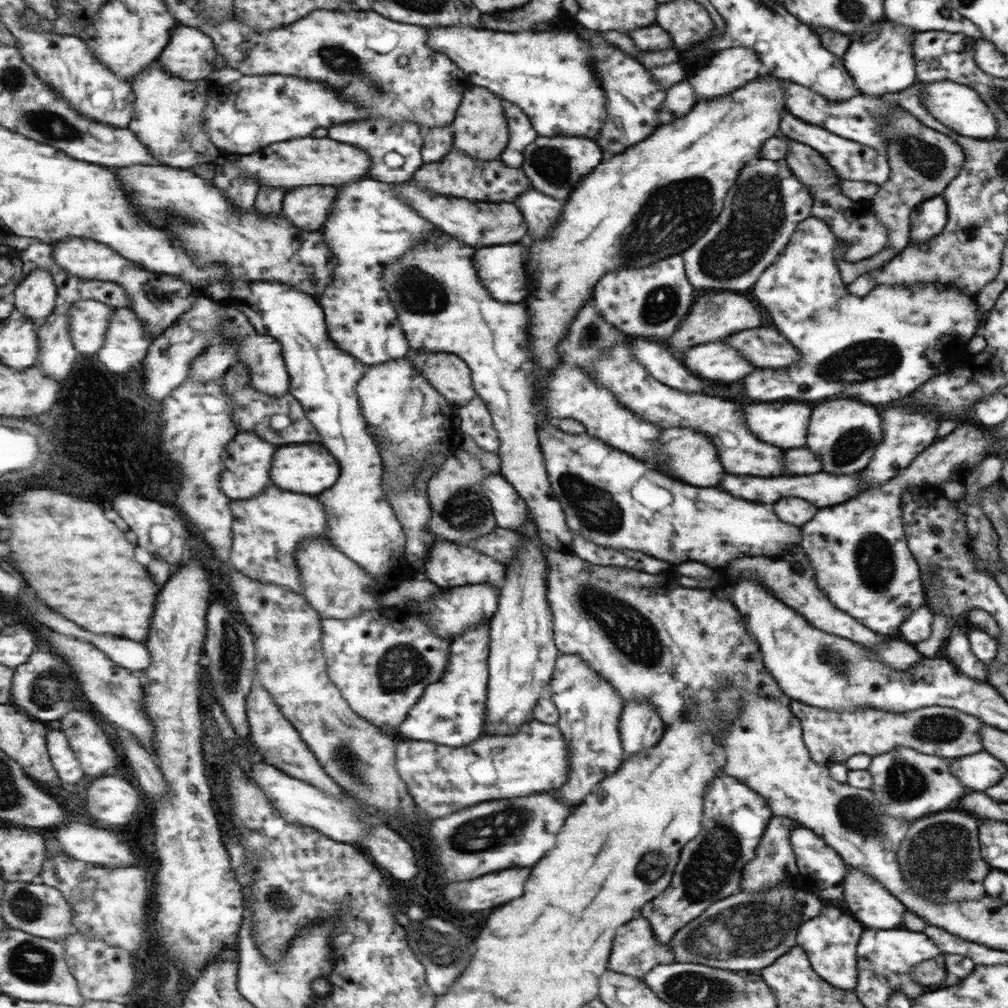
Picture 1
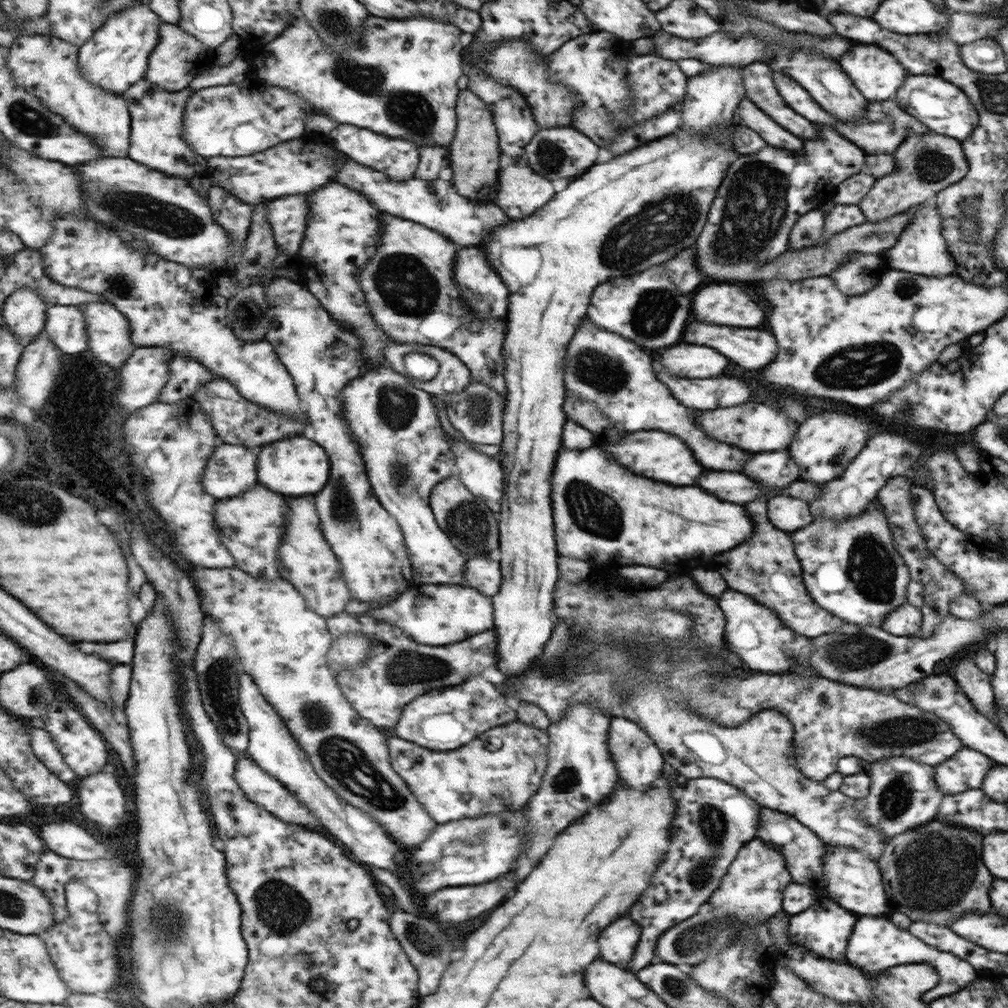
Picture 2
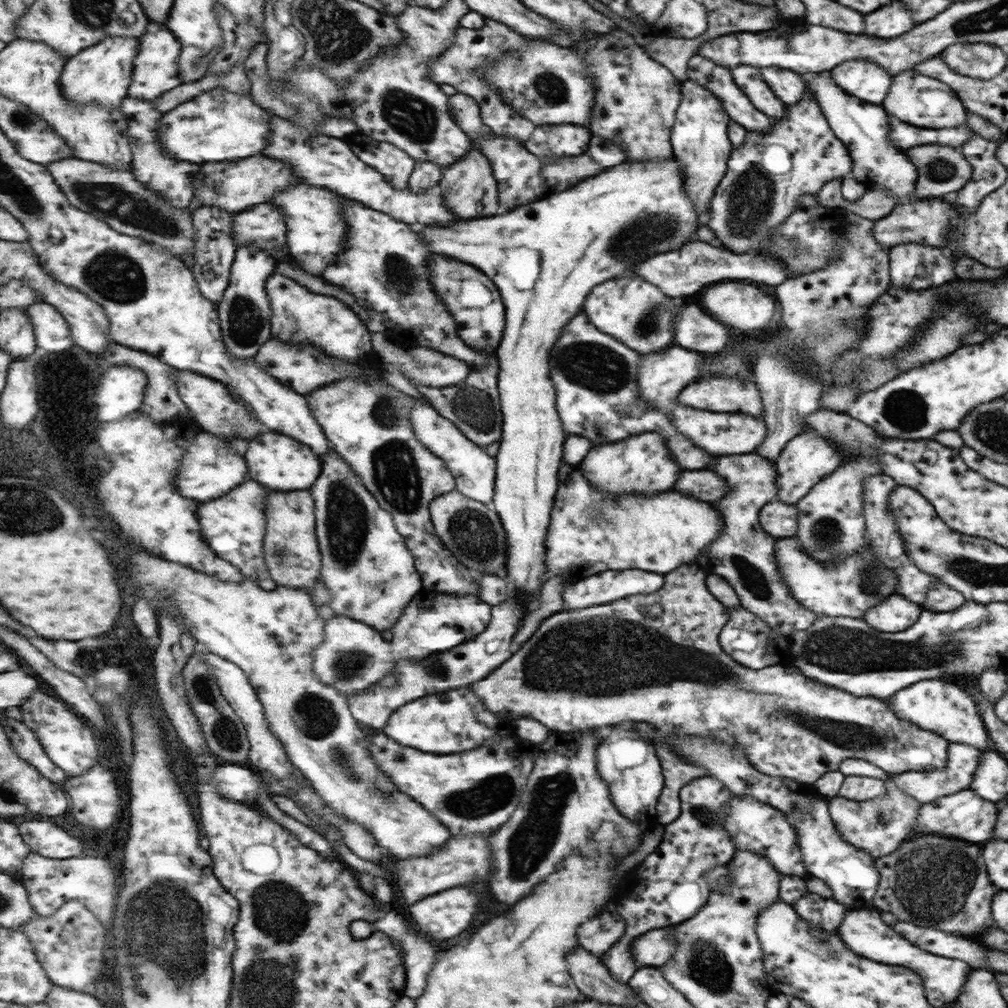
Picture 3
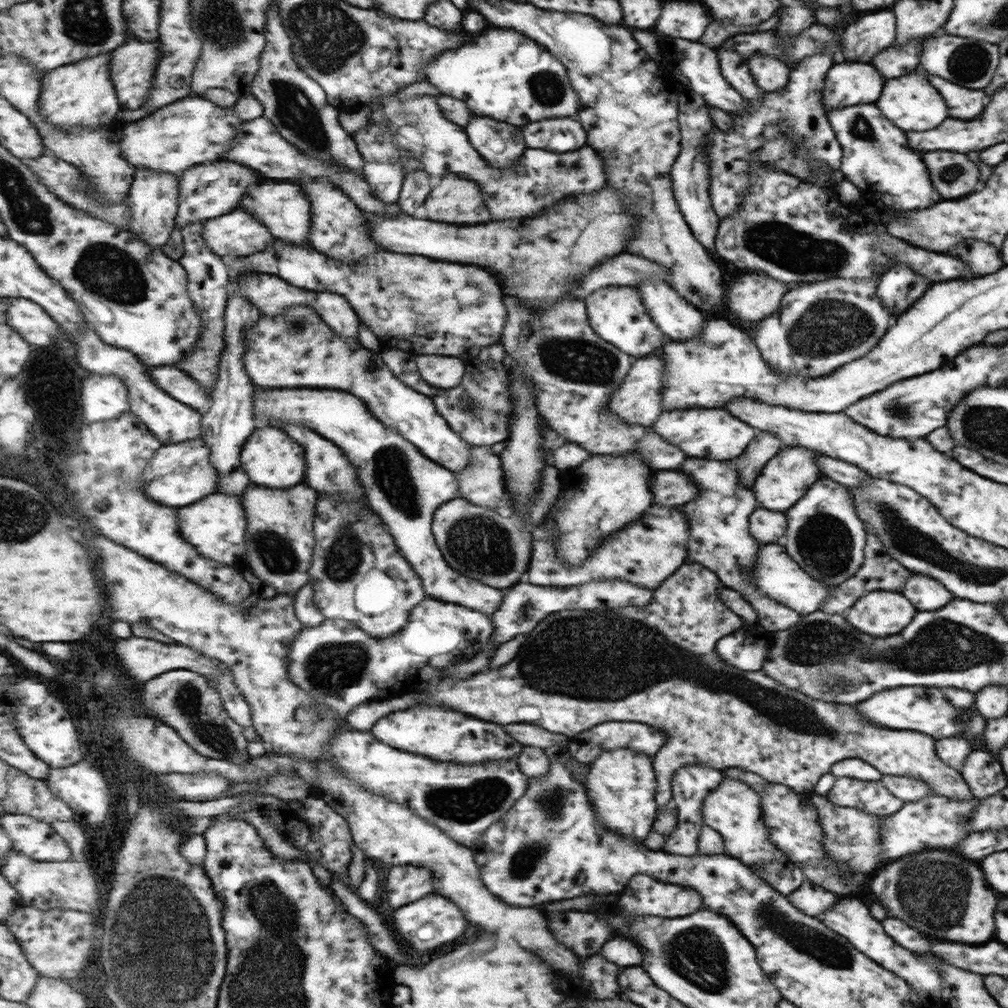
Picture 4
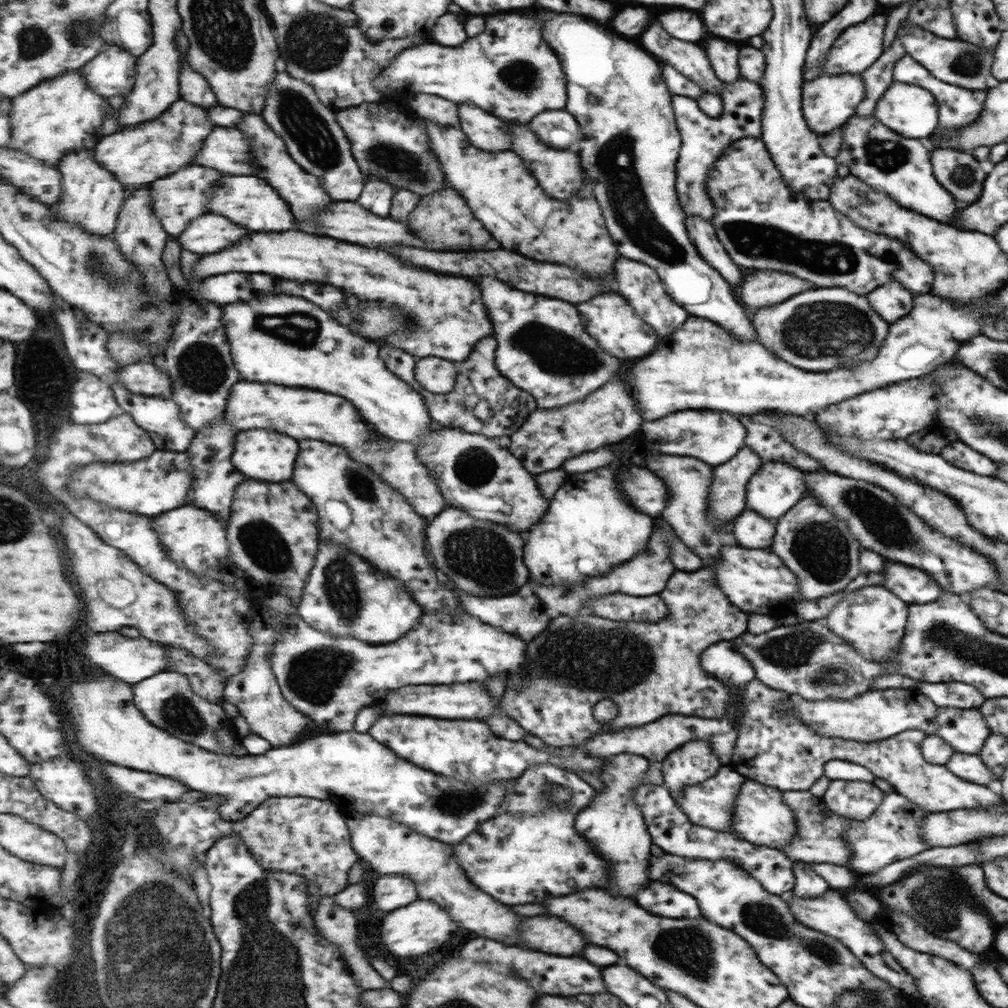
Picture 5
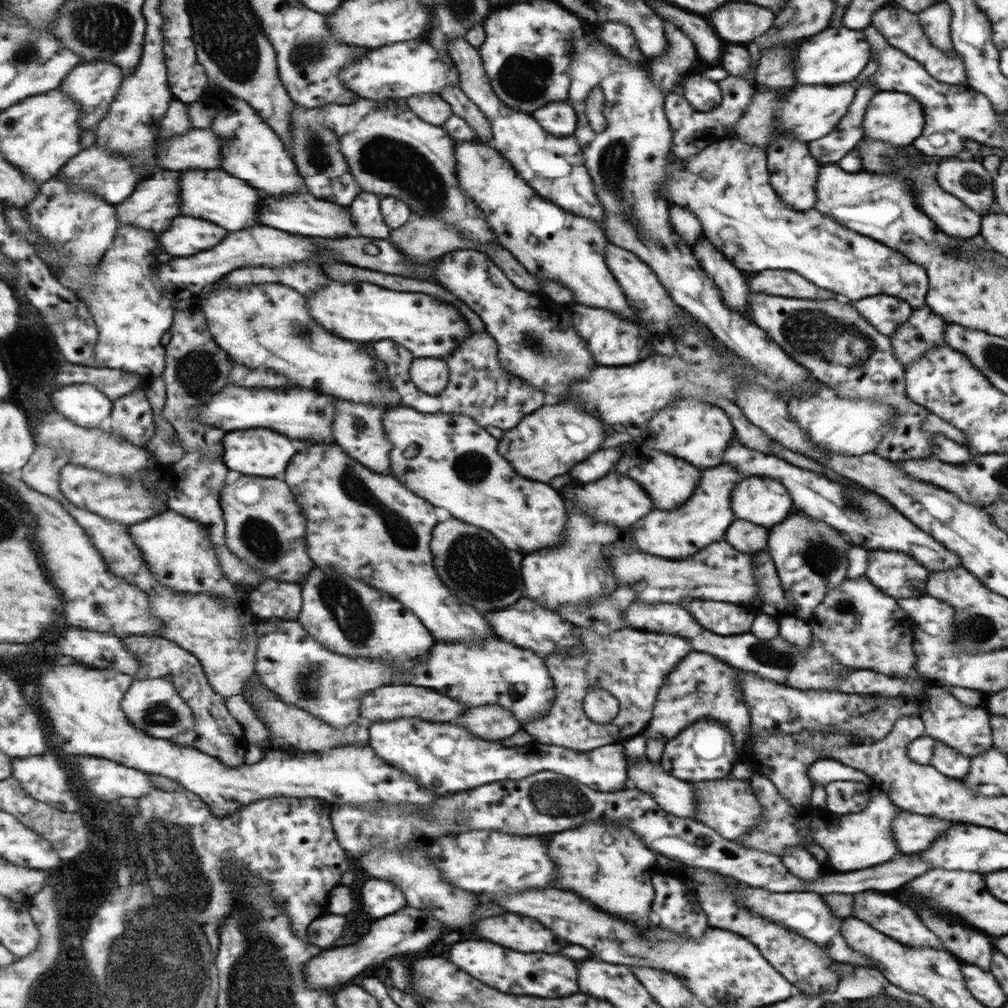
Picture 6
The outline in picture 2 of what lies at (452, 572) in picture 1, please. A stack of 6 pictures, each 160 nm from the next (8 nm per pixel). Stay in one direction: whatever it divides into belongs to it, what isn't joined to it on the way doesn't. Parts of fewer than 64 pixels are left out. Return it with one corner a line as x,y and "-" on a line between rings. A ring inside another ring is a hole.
488,555
477,556
467,560
466,582
462,585
476,588
493,598
499,592
501,579
499,562
491,560

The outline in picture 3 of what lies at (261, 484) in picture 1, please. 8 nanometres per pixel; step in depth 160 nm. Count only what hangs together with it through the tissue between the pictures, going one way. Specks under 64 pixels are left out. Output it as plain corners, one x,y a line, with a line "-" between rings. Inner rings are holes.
203,431
198,437
190,440
182,458
179,474
176,476
176,488
183,496
201,502
221,499
239,484
243,484
249,474
249,466
243,456
239,456
232,444
213,433

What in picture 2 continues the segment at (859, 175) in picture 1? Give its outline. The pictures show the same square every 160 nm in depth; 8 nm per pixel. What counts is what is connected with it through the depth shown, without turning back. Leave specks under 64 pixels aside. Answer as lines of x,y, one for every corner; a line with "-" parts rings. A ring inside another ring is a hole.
765,63
747,64
741,72
746,97
773,122
801,140
820,137
809,120
784,103
771,79
772,70

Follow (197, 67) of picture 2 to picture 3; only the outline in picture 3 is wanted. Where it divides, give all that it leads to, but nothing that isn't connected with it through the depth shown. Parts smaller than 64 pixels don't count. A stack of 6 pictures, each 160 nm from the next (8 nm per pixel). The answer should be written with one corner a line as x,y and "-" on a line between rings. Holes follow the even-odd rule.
152,21
149,23
147,34
144,34
143,38
140,39
142,40
142,45
138,56
134,60
133,82
131,82
128,96
152,101
183,84
181,78
178,77
178,58
181,56
182,44
165,23
159,24

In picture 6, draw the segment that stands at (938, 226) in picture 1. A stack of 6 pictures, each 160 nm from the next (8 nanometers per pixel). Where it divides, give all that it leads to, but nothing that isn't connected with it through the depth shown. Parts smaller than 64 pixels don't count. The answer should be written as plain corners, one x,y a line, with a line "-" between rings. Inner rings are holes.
887,295
869,296
853,304
869,325
888,337
895,334
899,326
905,324
913,314
907,302

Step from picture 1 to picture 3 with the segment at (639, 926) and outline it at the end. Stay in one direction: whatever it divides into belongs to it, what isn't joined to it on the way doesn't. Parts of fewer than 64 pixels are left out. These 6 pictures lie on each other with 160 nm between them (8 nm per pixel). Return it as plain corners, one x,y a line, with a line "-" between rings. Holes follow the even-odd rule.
601,914
579,926
579,946
591,954
603,954
623,934
623,920
619,916

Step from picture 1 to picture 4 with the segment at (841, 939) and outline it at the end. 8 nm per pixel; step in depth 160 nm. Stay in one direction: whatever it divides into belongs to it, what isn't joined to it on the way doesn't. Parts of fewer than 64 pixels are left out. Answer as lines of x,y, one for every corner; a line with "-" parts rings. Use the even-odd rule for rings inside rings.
804,881
791,894
787,896
790,904
795,909
799,909
807,916
815,917
824,913
825,910
833,908
835,904
835,894
827,892
827,889
821,888
819,885

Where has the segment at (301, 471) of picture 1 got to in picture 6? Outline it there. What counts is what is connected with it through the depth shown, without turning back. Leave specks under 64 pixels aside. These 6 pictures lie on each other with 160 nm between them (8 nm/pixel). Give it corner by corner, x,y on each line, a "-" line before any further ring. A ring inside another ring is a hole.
249,428
249,430
229,432
223,444
225,444
225,456
223,456
225,464
231,470
237,470
249,476
267,476
267,478
279,476
287,470
289,462
297,454
297,448
291,438
269,428

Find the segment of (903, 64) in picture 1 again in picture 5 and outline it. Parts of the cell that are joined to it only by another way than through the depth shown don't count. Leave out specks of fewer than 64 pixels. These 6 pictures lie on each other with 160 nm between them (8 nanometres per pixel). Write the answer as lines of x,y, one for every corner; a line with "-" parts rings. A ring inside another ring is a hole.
821,74
811,82
802,84
802,115
806,119
807,128
818,136
841,127
857,110
857,106
865,98
865,85
860,74

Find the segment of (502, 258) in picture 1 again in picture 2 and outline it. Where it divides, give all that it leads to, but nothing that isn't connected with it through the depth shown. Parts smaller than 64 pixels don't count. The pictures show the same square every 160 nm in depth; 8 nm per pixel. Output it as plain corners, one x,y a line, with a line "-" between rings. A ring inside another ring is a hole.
463,248
463,250
459,250
454,262
454,274
457,274
455,279
457,279
459,288
465,290
465,297
470,300
471,307
477,311
477,314
489,317
489,319
506,317
510,293
505,288
505,284
501,284
499,274
489,264
483,250
479,250
479,248

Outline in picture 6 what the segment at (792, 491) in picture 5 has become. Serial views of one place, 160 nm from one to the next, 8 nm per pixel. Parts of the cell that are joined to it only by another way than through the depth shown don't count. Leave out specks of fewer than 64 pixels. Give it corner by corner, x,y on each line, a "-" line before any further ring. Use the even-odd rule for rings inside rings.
749,476
749,478
740,480
739,486
733,488
735,492
731,492
731,508
735,508
735,518
749,520
769,530
781,523
787,516
787,512
791,510
790,495
786,492
786,488
774,478
768,476

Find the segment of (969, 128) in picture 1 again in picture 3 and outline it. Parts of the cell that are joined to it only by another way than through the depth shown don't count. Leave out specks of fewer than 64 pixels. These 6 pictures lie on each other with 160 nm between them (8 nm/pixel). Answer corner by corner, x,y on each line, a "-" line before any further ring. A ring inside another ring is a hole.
913,69
901,71
893,77
893,83
886,92
886,98
882,100
882,106
890,116
897,120
903,120
911,126
919,128
955,128
965,124
965,110
961,98
955,96
953,90
949,90
943,82
934,77
915,74

